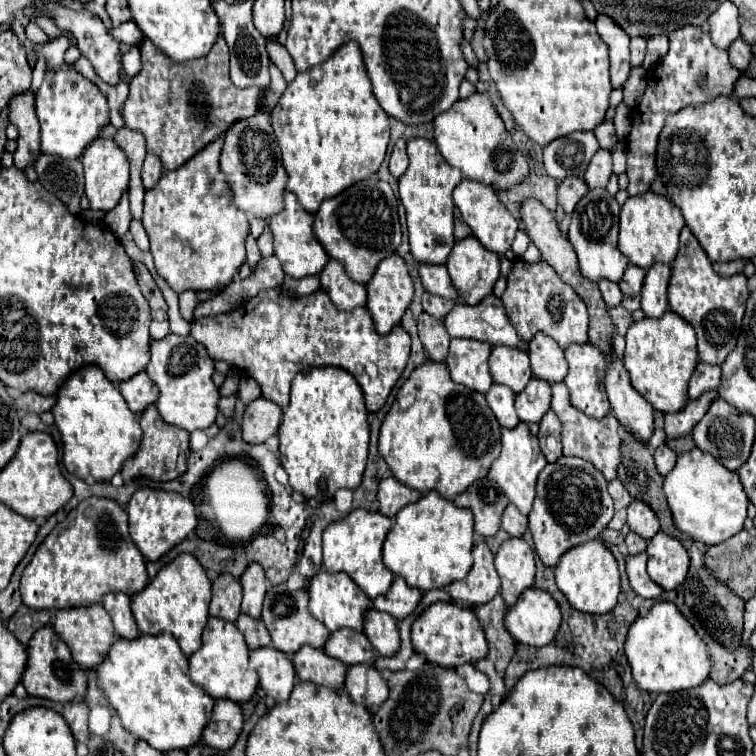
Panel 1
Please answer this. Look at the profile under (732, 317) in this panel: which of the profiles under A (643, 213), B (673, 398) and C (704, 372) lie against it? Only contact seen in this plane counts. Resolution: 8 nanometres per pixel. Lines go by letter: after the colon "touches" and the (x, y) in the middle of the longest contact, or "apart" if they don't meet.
A: touches (678, 244)
B: touches (691, 327)
C: touches (709, 363)

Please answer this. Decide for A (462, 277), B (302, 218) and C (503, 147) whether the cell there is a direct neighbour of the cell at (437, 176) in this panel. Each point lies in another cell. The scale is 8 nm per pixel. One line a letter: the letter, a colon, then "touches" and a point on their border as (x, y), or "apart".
A: touches (450, 253)
B: apart
C: touches (445, 159)

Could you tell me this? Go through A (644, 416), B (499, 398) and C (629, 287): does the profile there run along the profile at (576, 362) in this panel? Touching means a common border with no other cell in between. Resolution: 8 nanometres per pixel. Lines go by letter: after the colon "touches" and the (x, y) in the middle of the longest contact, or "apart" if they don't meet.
A: touches (603, 383)
B: apart
C: apart

